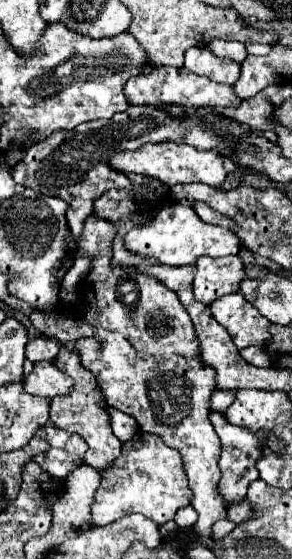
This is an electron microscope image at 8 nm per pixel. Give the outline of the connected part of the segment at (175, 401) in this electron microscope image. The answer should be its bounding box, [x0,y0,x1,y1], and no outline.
[74,213,226,537]

